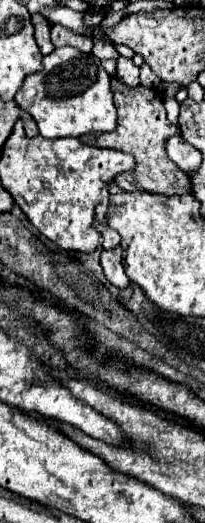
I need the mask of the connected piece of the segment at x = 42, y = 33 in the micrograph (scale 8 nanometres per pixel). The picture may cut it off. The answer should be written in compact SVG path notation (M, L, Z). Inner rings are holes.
M32 16L34 28L36 28L36 40L44 54L50 54L54 50L54 44L50 42L50 22L44 16Z

